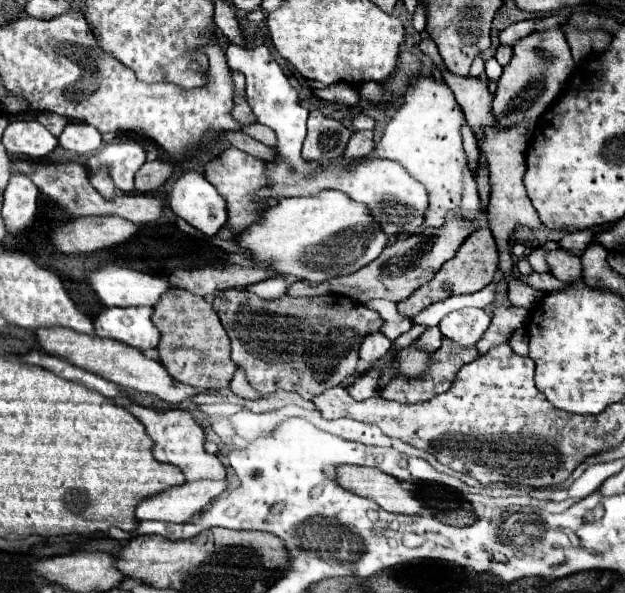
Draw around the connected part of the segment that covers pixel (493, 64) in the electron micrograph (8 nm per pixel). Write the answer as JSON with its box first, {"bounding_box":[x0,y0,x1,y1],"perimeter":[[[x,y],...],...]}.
{"bounding_box":[485,57,503,81],"perimeter":[[[495,57],[485,62],[485,73],[489,80],[498,81],[503,72],[502,66],[497,62]]]}

